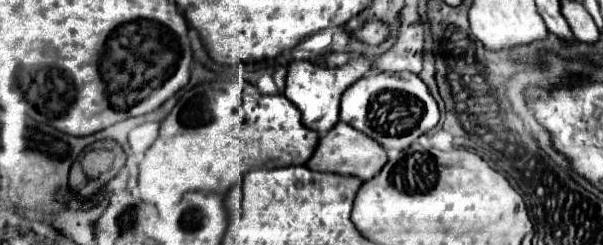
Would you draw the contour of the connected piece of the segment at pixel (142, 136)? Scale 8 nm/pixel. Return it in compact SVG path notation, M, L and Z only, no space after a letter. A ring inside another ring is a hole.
M145 122L137 128L133 128L129 132L129 144L131 144L131 150L135 154L143 154L149 144L153 144L153 140L157 138L157 132L159 132L159 124L157 122Z

